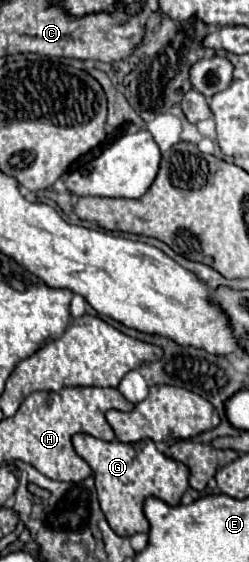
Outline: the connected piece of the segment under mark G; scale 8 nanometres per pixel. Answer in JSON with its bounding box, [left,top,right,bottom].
[73,434,189,536]

